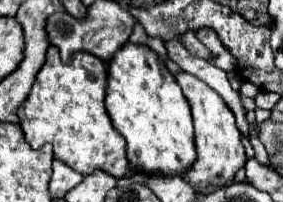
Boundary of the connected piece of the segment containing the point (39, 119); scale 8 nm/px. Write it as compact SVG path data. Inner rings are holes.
M48 47L46 63L38 71L26 101L18 107L18 119L32 149L50 143L54 157L74 171L90 175L94 169L102 169L120 179L130 167L124 153L124 137L112 127L104 109L106 75L106 63L90 53L78 51L70 57L70 63L62 63L58 49Z

